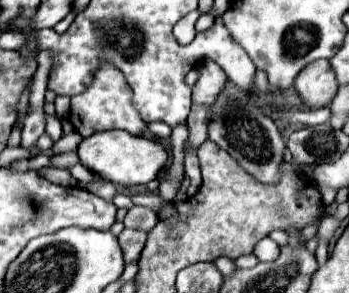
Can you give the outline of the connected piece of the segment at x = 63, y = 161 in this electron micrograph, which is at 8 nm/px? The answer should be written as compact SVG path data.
M67 152L67 154L61 154L61 156L51 156L49 168L65 168L65 170L69 170L69 168L75 166L77 162L79 162L77 154L75 154L75 152Z

